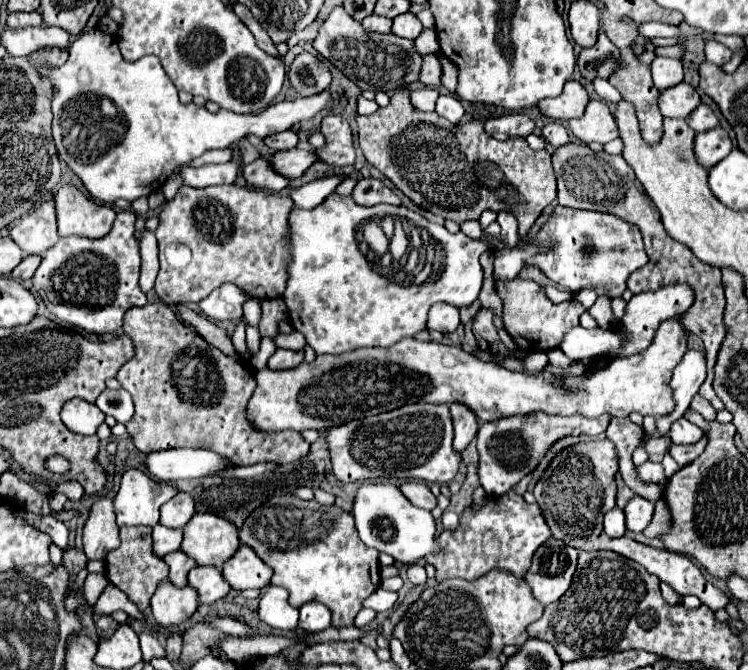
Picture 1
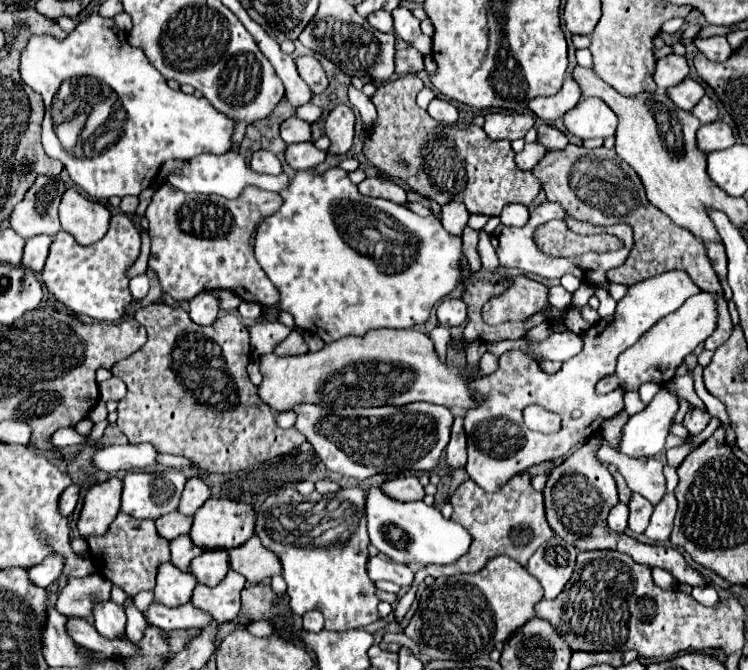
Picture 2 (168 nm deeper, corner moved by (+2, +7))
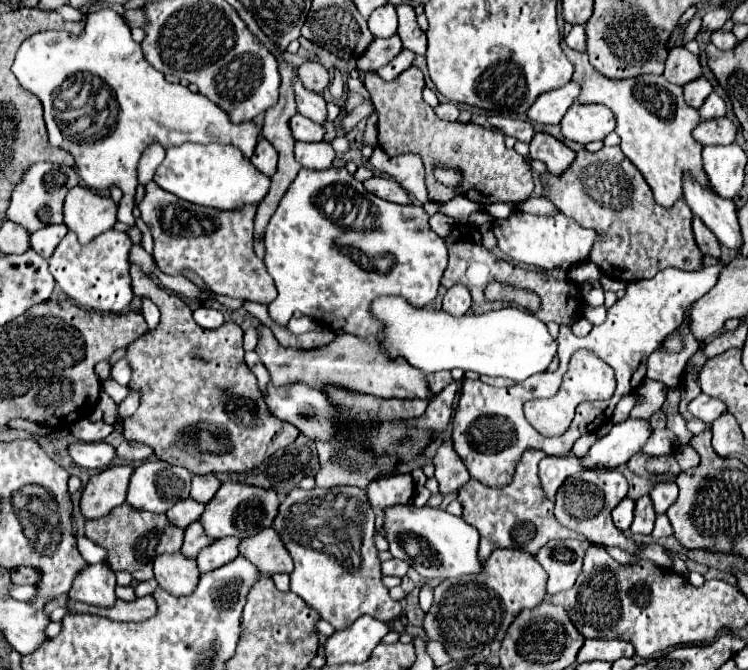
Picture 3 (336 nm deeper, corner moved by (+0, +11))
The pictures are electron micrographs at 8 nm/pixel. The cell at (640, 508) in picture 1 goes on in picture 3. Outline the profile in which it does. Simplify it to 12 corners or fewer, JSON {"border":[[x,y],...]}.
{"border":[[649,496],[635,504],[633,534],[651,534],[655,510]]}

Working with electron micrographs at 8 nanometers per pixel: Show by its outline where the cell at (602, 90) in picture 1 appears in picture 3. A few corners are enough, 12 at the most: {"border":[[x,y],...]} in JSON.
{"border":[[575,25],[565,36],[567,46],[585,52],[585,26]]}

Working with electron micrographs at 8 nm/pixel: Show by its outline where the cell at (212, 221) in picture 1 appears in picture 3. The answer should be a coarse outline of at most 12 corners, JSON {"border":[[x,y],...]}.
{"border":[[145,184],[141,220],[165,274],[269,304],[255,206],[201,208]]}

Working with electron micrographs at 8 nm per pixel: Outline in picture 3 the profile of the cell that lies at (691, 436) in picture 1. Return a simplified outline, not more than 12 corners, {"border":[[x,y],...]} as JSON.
{"border":[[699,394],[689,412],[711,424],[727,406],[713,396]]}

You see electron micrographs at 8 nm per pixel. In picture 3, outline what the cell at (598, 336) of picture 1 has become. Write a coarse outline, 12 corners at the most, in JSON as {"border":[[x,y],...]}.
{"border":[[373,300],[379,348],[425,374],[515,382],[557,340],[529,310],[451,316]]}

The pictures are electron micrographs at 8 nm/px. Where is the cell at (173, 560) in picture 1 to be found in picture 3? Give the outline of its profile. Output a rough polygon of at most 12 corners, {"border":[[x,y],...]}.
{"border":[[199,522],[185,528],[181,552],[187,558],[197,554],[213,542]]}

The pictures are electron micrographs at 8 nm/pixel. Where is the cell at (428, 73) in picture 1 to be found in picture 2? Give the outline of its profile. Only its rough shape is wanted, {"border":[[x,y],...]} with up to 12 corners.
{"border":[[415,48],[397,50],[395,72],[417,74],[425,68]]}

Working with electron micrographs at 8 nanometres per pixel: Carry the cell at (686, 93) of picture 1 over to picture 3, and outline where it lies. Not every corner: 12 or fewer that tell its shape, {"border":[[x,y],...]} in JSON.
{"border":[[697,78],[683,86],[685,102],[701,108],[711,94],[711,82]]}

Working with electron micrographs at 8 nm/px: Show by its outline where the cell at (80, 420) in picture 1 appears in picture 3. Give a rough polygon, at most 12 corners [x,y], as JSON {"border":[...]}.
{"border":[[81,418],[71,434],[83,442],[103,442],[111,424]]}

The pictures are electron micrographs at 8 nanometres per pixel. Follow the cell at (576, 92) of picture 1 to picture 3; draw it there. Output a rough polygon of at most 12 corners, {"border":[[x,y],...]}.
{"border":[[579,84],[541,94],[529,120],[559,124],[579,96]]}

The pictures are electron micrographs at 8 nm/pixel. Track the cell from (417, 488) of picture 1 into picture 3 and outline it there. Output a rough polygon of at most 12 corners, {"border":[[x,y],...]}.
{"border":[[411,474],[385,476],[367,486],[371,508],[409,504]]}

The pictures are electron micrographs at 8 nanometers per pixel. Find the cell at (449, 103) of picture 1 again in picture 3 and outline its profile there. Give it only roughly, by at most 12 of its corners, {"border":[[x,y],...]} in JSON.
{"border":[[439,104],[435,108],[441,120],[459,118],[459,108],[455,104]]}

